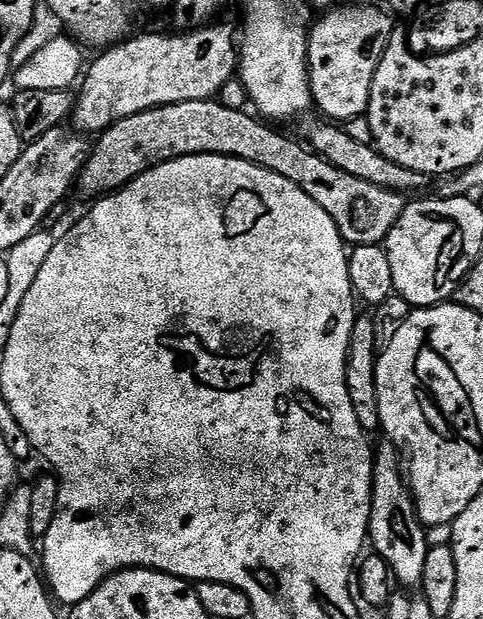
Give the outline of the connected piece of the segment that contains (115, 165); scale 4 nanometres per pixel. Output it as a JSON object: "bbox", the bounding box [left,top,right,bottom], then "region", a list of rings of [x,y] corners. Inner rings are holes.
{"bbox":[80,99,407,245],"region":[[[217,99],[180,102],[144,110],[140,114],[132,114],[132,118],[124,118],[116,122],[97,137],[98,144],[96,140],[91,147],[90,157],[82,167],[80,188],[86,192],[113,194],[119,188],[125,188],[137,176],[145,174],[149,168],[155,168],[158,164],[169,160],[185,156],[231,156],[237,160],[252,162],[264,170],[272,170],[280,174],[280,178],[288,178],[288,182],[300,186],[300,190],[304,190],[304,194],[308,194],[308,198],[312,198],[312,202],[319,204],[324,214],[328,214],[328,218],[336,222],[342,239],[347,245],[382,244],[386,235],[392,230],[392,226],[396,226],[402,211],[406,209],[407,197],[400,192],[384,190],[384,186],[372,186],[372,182],[363,182],[361,178],[352,178],[352,174],[344,174],[344,170],[336,170],[336,166],[332,166],[324,157],[310,151],[305,143],[297,139],[294,141],[292,137],[285,136],[274,128],[277,127],[263,122],[249,111],[228,110],[228,106],[219,104]]]}

